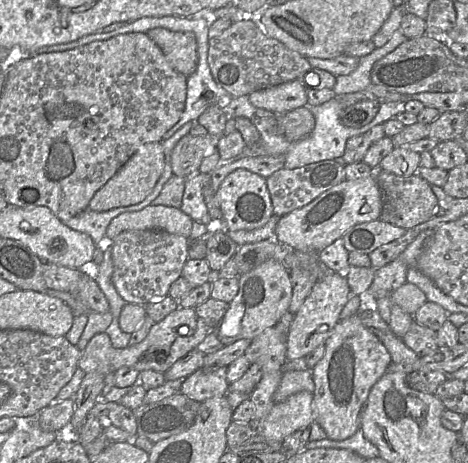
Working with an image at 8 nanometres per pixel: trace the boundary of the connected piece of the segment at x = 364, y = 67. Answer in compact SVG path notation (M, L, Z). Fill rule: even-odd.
M400 29L395 31L385 45L362 57L358 67L353 72L336 77L336 84L333 88L335 94L338 96L366 91L371 84L371 71L375 63L406 40L407 38Z

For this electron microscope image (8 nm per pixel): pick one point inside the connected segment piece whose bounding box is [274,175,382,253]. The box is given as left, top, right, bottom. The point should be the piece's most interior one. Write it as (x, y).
(312, 228)

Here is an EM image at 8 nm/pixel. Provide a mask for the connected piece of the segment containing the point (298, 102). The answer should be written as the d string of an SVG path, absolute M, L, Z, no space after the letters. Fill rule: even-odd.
M299 80L258 90L247 97L256 108L266 109L274 114L282 114L308 105L307 89Z

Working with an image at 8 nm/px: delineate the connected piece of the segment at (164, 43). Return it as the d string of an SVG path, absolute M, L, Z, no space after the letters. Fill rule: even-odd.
M156 27L146 34L161 49L177 72L186 77L195 72L198 65L198 50L194 33L175 32Z

